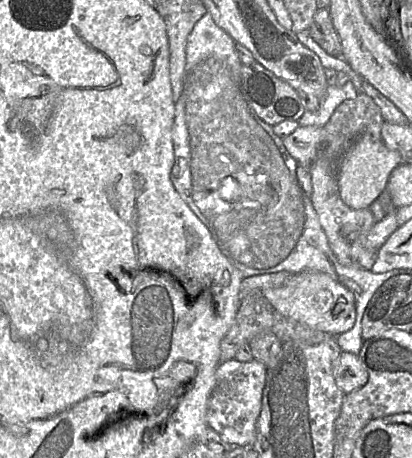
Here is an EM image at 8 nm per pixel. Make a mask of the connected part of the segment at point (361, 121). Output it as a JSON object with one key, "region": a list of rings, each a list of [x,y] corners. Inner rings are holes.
{"region":[[[359,93],[356,98],[342,102],[322,127],[319,149],[310,165],[311,201],[331,250],[340,264],[364,270],[372,268],[378,256],[378,249],[358,244],[357,237],[369,231],[376,221],[369,208],[355,210],[342,201],[339,195],[338,173],[342,158],[352,143],[361,135],[381,139],[381,127],[384,122],[380,108],[365,93]]]}

